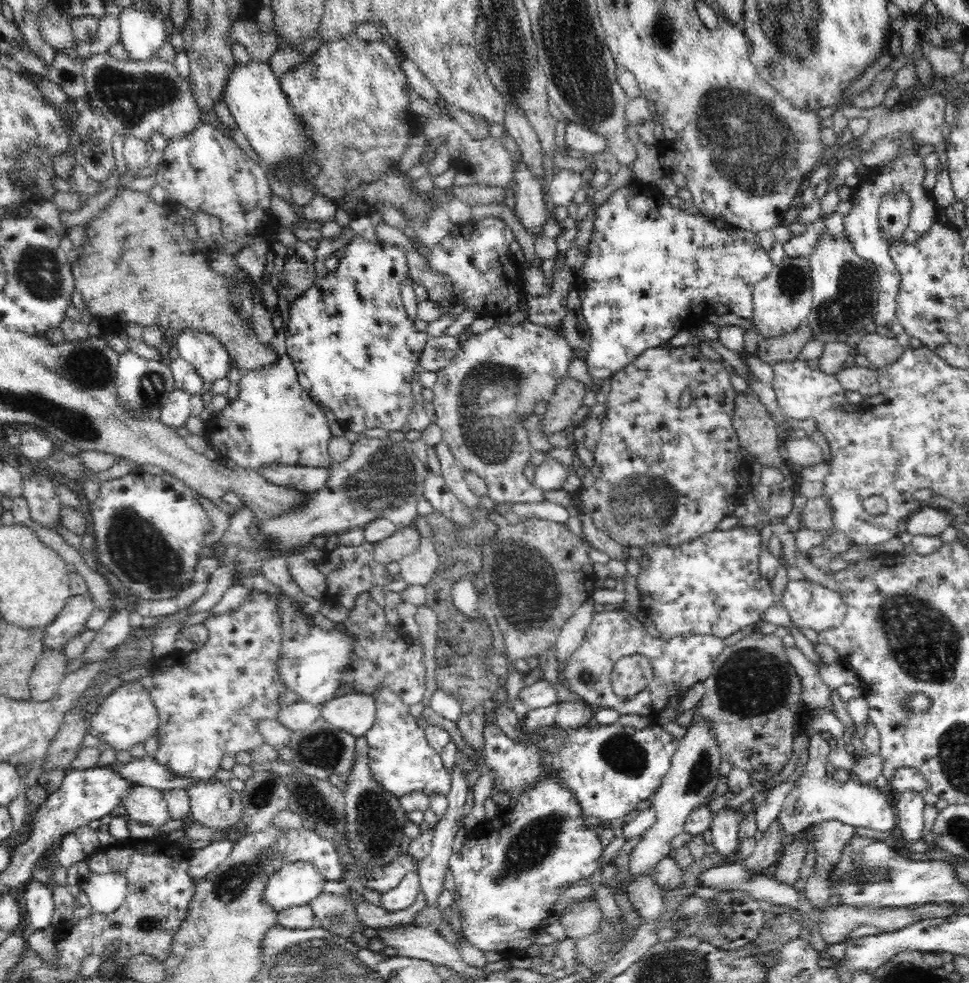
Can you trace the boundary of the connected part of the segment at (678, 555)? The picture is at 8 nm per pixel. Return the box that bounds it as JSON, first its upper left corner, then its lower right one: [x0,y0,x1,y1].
[636,525,774,640]

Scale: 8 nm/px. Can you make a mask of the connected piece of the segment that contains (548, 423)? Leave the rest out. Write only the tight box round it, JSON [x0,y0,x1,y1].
[540,378,587,435]

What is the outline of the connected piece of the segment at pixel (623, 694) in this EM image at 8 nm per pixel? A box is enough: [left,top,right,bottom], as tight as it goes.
[612,657,654,702]

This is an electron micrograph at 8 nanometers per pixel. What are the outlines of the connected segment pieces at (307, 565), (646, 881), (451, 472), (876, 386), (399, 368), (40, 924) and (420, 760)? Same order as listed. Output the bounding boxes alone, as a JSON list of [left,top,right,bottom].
[[288,554,329,601],[625,871,664,923],[434,440,476,501],[834,366,881,397],[284,234,428,434],[23,879,54,930],[365,690,451,798]]

